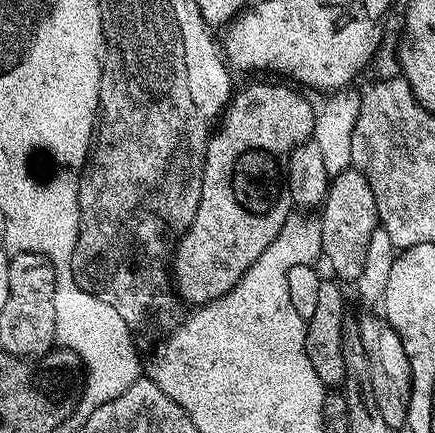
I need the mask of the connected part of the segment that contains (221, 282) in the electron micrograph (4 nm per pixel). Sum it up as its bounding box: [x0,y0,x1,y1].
[171,82,315,306]

